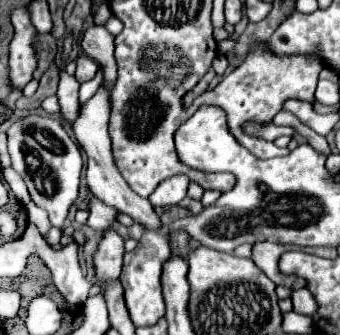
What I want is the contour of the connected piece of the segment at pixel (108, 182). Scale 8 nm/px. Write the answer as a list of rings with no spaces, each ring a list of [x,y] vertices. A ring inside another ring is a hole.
[[[105,82],[101,84],[101,88],[97,90],[97,94],[87,100],[85,104],[81,104],[81,110],[79,110],[79,116],[77,120],[73,122],[73,132],[77,136],[77,142],[79,146],[85,150],[87,154],[87,186],[89,190],[101,198],[105,204],[117,208],[119,212],[123,214],[129,214],[137,224],[141,224],[143,228],[147,230],[159,230],[161,220],[157,216],[157,212],[153,210],[151,202],[147,198],[141,198],[137,196],[129,186],[127,182],[121,178],[119,170],[115,168],[113,164],[113,156],[111,156],[111,140],[109,140],[109,134],[107,134],[107,122],[109,122],[109,90],[105,86]]]

